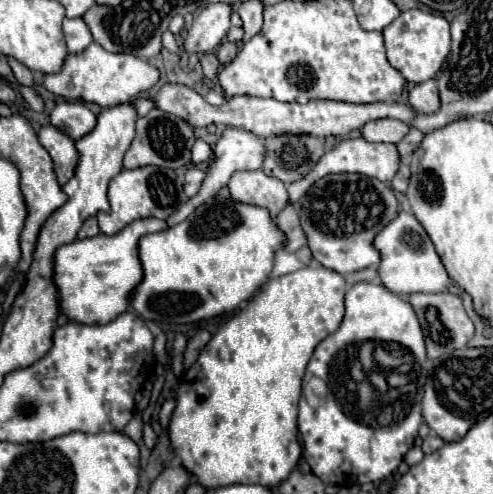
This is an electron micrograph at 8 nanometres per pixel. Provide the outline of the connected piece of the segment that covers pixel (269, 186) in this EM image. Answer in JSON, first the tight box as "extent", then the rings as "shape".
{"extent":[227,170,289,218],"shape":[[[239,170],[231,176],[227,186],[233,200],[265,206],[273,218],[283,210],[283,204],[287,204],[289,200],[285,184],[273,176],[267,176],[263,170]]]}

